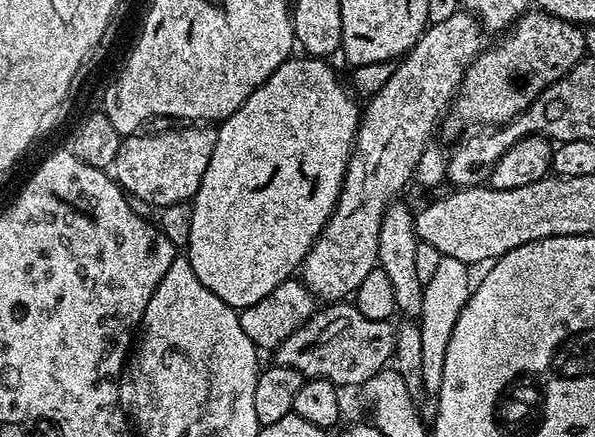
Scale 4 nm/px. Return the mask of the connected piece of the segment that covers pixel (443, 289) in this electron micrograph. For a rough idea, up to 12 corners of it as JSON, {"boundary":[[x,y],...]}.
{"boundary":[[443,256],[423,285],[421,378],[438,393],[449,334],[471,297],[468,265]]}

